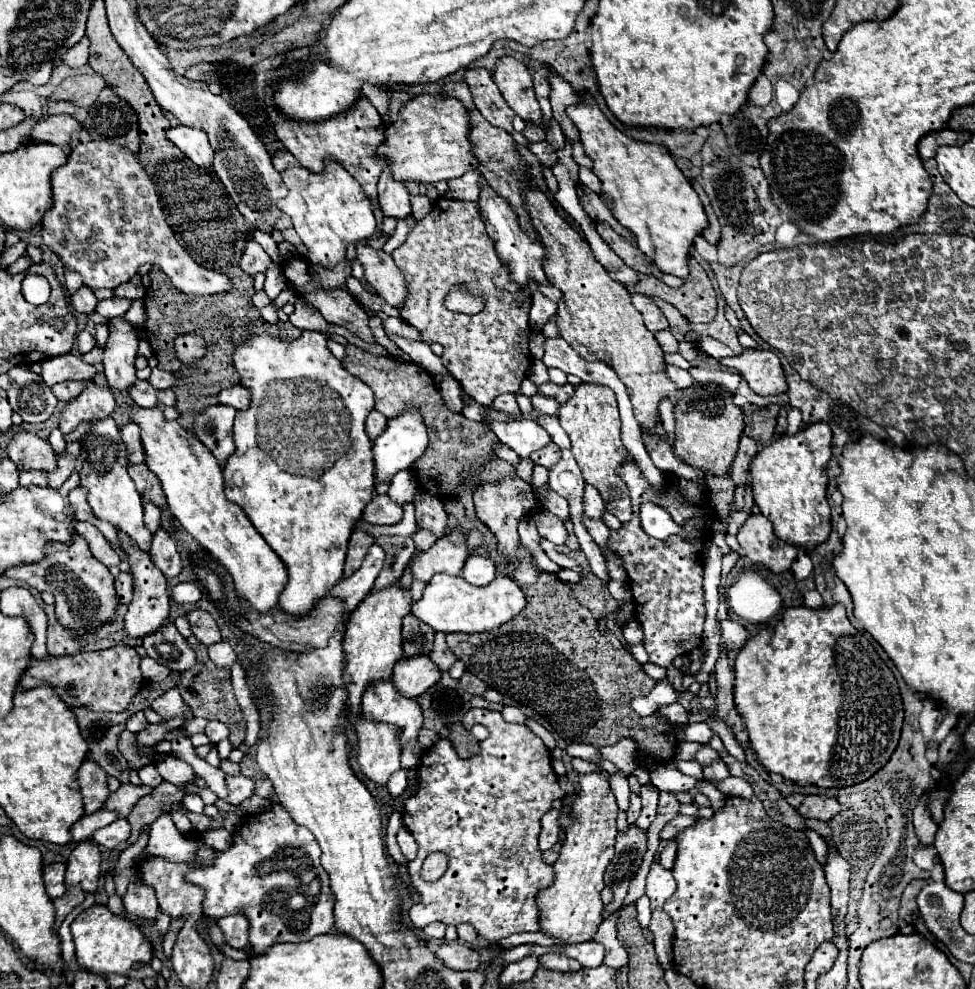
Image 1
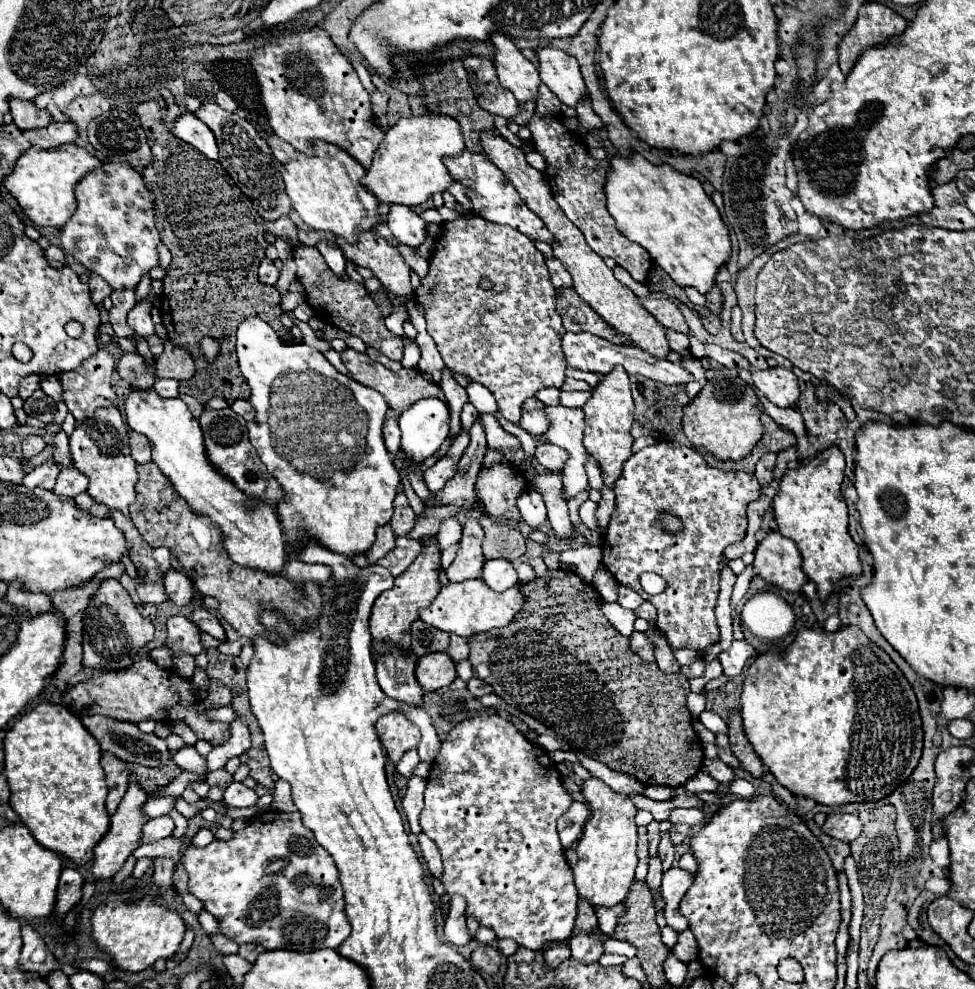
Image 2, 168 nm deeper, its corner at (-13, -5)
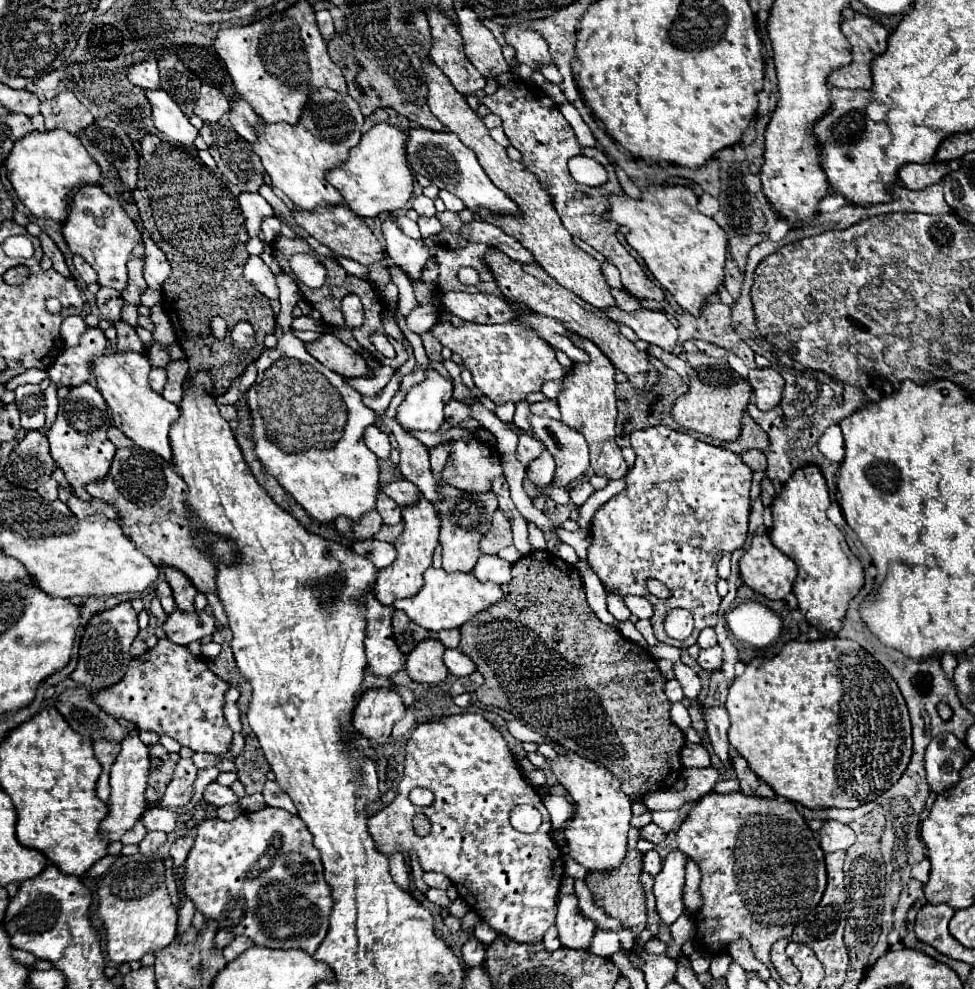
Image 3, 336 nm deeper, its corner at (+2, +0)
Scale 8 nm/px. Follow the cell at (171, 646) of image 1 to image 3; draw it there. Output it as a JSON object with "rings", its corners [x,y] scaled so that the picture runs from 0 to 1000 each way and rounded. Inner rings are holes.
{"rings":[[[179,617],[167,629],[167,637],[175,649],[192,653],[200,647],[206,647],[208,643],[218,641],[221,639],[221,625],[212,619],[190,621],[190,619]]]}

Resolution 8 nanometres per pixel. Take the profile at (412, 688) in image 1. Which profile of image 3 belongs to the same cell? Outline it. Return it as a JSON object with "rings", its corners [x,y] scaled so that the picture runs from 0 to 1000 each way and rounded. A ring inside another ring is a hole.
{"rings":[[[434,647],[417,661],[415,677],[424,690],[448,692],[454,690],[461,677],[454,671],[454,651],[450,647]]]}

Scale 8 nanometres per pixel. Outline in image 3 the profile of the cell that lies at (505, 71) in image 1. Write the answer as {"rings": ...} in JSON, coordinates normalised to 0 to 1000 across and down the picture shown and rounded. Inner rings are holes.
{"rings":[[[467,2],[467,10],[471,16],[471,32],[475,36],[477,55],[483,65],[497,79],[510,79],[516,73],[524,73],[522,63],[516,59],[514,47],[510,44],[504,30],[493,24],[489,14],[473,2]]]}

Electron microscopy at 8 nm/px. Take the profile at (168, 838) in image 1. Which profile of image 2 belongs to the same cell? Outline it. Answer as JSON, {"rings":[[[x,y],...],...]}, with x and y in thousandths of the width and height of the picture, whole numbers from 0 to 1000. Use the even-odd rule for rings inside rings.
{"rings":[[[275,820],[275,822],[267,822],[263,824],[258,830],[252,832],[250,838],[242,840],[240,846],[236,850],[224,850],[219,848],[213,856],[209,858],[203,858],[203,856],[193,856],[191,865],[189,865],[189,877],[193,881],[193,901],[203,907],[207,913],[209,913],[209,919],[213,923],[217,923],[224,933],[226,933],[226,941],[242,951],[244,956],[248,953],[265,953],[265,956],[271,956],[273,960],[297,960],[297,962],[326,962],[326,960],[347,960],[347,956],[357,949],[359,945],[359,933],[355,929],[355,923],[353,923],[353,907],[351,907],[351,897],[349,897],[349,891],[347,891],[347,879],[343,875],[343,869],[341,865],[322,848],[322,842],[312,836],[310,828],[308,828],[308,822],[287,822],[287,820]]]}

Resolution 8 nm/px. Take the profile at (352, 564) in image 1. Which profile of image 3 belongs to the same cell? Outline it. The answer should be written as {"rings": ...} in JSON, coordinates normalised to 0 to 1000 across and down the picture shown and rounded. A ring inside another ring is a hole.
{"rings":[[[383,516],[383,518],[376,518],[368,528],[362,528],[362,542],[364,546],[372,548],[372,546],[381,546],[389,534],[391,534],[391,522]]]}

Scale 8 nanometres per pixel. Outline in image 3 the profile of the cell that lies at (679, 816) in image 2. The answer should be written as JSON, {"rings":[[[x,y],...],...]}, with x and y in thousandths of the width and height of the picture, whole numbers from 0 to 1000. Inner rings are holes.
{"rings":[[[676,819],[676,821],[668,821],[670,825],[670,831],[674,831],[678,835],[678,839],[682,841],[688,841],[692,829],[698,825],[696,819]]]}

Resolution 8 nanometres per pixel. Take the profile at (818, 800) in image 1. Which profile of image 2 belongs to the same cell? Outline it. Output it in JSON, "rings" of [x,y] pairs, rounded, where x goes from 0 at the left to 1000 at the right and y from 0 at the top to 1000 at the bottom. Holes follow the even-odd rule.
{"rings":[[[853,822],[849,824],[843,840],[859,850],[874,852],[876,848],[882,846],[884,842],[884,832],[878,824],[868,824],[868,822]]]}

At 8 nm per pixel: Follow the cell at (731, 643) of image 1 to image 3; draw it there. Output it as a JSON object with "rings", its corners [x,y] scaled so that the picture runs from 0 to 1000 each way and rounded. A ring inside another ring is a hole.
{"rings":[[[735,651],[731,655],[725,655],[725,657],[719,657],[717,659],[717,673],[721,677],[737,677],[742,673],[742,655]]]}

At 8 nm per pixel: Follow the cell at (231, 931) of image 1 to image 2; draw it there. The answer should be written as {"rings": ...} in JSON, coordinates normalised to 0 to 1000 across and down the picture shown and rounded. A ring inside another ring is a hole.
{"rings":[[[254,953],[254,956],[246,956],[246,960],[244,960],[244,966],[246,966],[246,968],[250,968],[252,972],[261,974],[269,962],[271,962],[271,958],[269,958],[269,956]]]}

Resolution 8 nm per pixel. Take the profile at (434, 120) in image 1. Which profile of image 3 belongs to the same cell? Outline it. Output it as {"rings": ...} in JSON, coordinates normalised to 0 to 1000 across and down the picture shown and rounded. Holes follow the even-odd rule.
{"rings":[[[399,123],[385,125],[370,138],[370,144],[360,150],[358,162],[337,174],[337,186],[352,196],[356,208],[366,218],[387,218],[395,212],[405,214],[419,204],[424,196],[424,174],[419,170],[417,142],[417,133]]]}

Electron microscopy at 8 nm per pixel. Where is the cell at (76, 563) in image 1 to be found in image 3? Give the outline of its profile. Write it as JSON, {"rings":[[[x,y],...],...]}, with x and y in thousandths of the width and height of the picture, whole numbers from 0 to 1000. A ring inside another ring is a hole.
{"rings":[[[124,609],[116,615],[95,621],[91,631],[85,635],[85,643],[81,649],[81,669],[79,669],[79,675],[75,677],[73,686],[79,692],[89,692],[89,694],[95,694],[97,698],[124,688],[124,684],[128,681],[130,671],[134,667],[132,653],[138,647],[141,639],[143,639],[141,619],[134,615],[134,609]]]}

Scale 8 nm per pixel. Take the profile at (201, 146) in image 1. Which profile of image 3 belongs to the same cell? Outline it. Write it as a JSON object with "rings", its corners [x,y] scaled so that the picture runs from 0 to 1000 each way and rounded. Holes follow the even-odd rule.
{"rings":[[[149,91],[149,95],[153,97],[155,109],[157,109],[155,119],[157,119],[159,129],[167,133],[179,146],[198,148],[204,133],[186,113],[182,103],[177,103],[169,91]]]}

